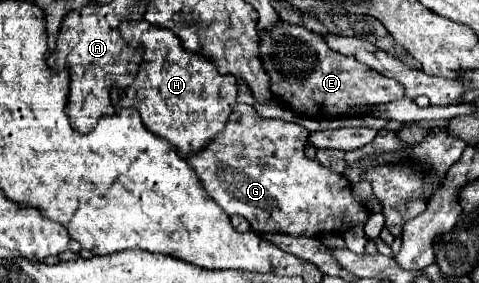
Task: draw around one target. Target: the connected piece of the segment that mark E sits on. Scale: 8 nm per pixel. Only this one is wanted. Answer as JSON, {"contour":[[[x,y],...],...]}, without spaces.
{"contour":[[[278,20],[270,28],[258,28],[260,34],[260,60],[262,68],[270,76],[270,92],[272,98],[282,102],[288,110],[292,110],[298,116],[306,118],[344,118],[354,108],[360,106],[374,106],[374,104],[390,104],[394,100],[404,98],[404,86],[388,78],[376,70],[370,70],[366,64],[358,62],[354,56],[344,56],[336,50],[332,50],[326,44],[326,38],[322,34],[310,32],[304,24],[288,24],[284,20]]]}

